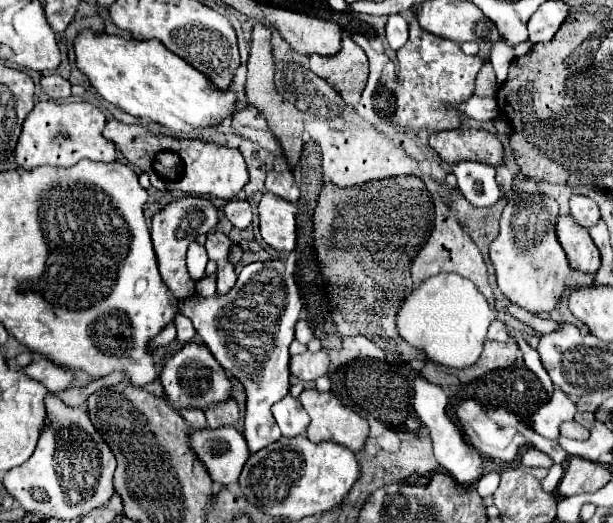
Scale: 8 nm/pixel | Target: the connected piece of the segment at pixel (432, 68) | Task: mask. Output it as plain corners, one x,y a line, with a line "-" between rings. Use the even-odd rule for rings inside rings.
411,19
411,31
409,41
397,51
399,59
399,75
397,75
397,87
393,91
395,95
395,117
399,121
391,121
393,125
399,125
405,133
437,133
437,131
449,131
459,129
467,117
463,117
461,111
457,111
457,105
465,103
475,89
475,77
483,65
483,59
479,55
467,57
459,43
437,37
427,33
419,27
417,19

